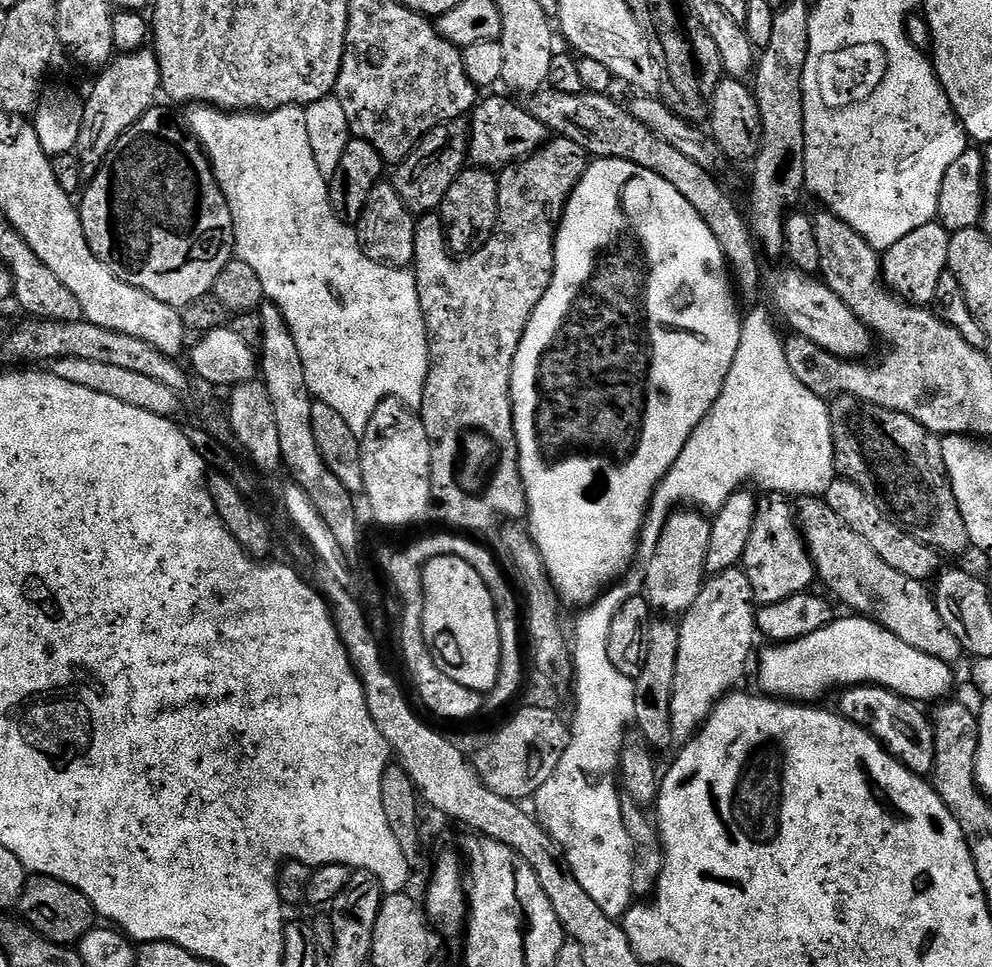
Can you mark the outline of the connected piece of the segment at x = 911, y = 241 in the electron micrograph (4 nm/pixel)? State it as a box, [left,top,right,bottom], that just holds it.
[881,222,951,305]

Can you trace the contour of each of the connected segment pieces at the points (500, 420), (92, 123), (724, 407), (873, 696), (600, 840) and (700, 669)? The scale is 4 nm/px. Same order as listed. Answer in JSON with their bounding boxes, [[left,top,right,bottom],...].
[[411,135,590,533],[75,47,161,182],[646,308,837,530],[838,684,934,777],[534,603,636,918],[670,567,756,741]]

